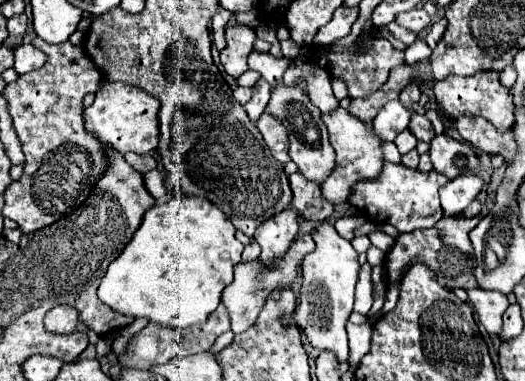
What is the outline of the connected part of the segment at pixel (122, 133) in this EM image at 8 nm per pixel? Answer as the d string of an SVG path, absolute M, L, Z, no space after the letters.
M101 80L97 92L95 92L95 102L85 108L83 118L85 118L85 128L95 134L97 140L103 144L113 146L119 150L119 154L125 152L135 152L135 154L149 154L157 148L159 144L159 100L147 94L145 90L137 86L127 86L123 82L107 82Z

